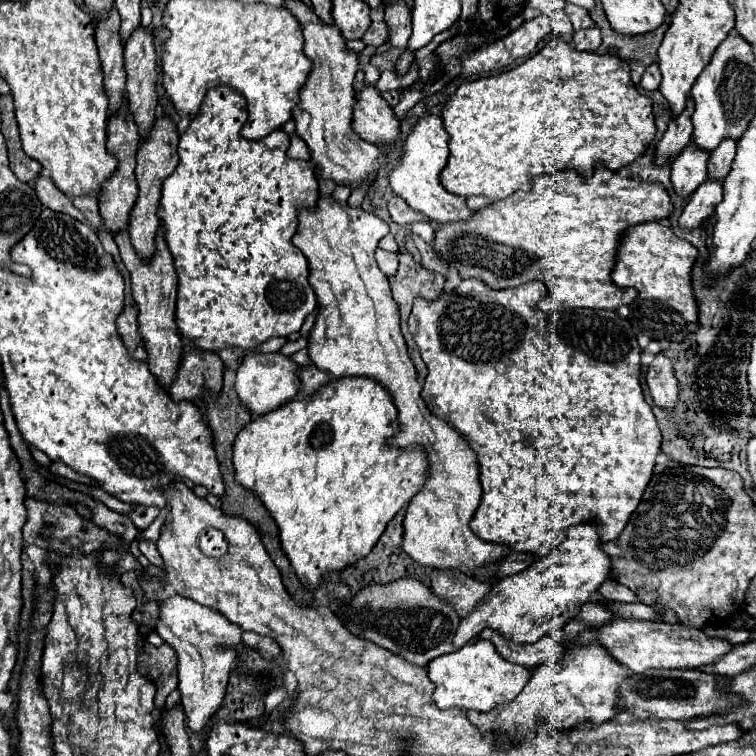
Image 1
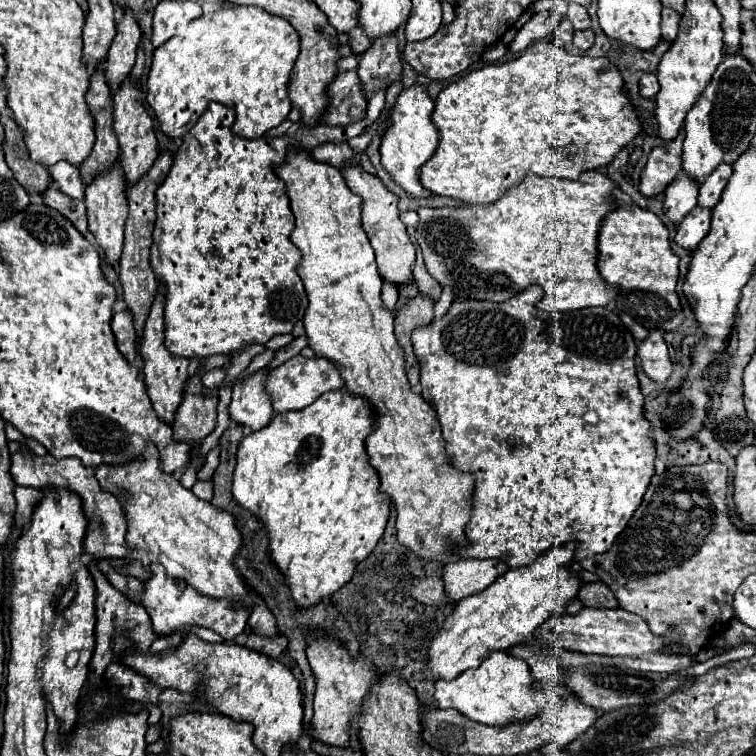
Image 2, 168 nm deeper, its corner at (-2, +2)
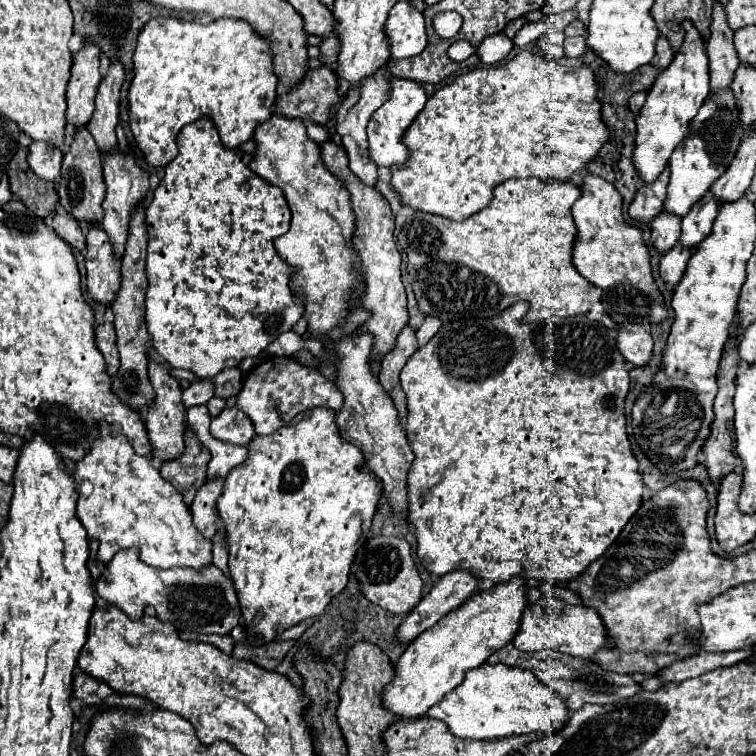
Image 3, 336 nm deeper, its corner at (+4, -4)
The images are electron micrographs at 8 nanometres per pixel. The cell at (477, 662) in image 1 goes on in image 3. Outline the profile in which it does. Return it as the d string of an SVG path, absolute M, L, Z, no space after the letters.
M484 664L466 674L464 682L444 696L440 704L430 708L430 718L448 724L450 732L460 738L490 740L516 734L556 734L568 718L566 702L550 692L530 670L506 664Z

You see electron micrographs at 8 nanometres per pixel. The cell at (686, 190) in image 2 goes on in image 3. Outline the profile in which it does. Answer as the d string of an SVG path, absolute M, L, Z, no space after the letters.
M660 212L660 216L656 216L650 222L650 228L652 228L652 236L650 236L652 246L660 254L666 254L678 242L678 236L680 236L678 216L666 216L666 212Z

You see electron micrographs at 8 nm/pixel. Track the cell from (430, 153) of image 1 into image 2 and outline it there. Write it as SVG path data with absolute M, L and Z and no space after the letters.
M414 84L402 90L392 110L390 128L382 136L382 144L380 144L380 158L384 170L392 176L392 180L398 186L402 186L414 198L432 198L432 192L428 192L420 182L420 168L434 156L436 146L440 144L440 132L432 124L432 112L434 112L434 102L430 100L430 96L422 86Z

